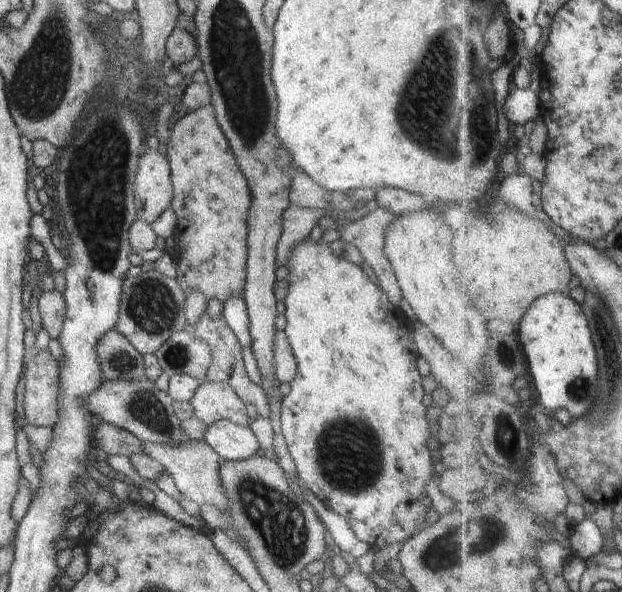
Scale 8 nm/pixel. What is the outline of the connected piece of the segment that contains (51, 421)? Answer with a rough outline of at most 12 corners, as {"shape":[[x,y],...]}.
{"shape":[[39,350],[24,371],[26,423],[57,422],[59,368]]}

